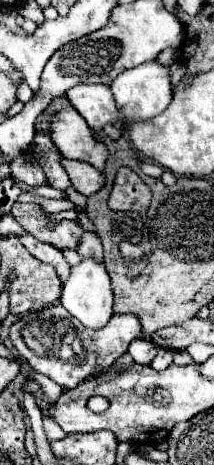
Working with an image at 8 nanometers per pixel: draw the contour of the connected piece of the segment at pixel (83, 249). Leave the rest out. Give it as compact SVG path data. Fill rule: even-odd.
M83 231L81 241L77 245L77 253L81 257L95 257L95 259L103 259L103 247L101 247L101 239L91 233L91 231Z

